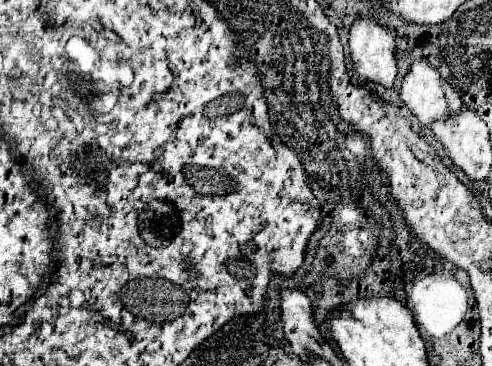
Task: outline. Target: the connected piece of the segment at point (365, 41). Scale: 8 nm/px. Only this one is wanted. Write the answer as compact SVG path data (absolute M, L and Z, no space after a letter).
M357 18L351 24L349 46L357 76L393 88L397 76L393 28L379 26L369 18Z

